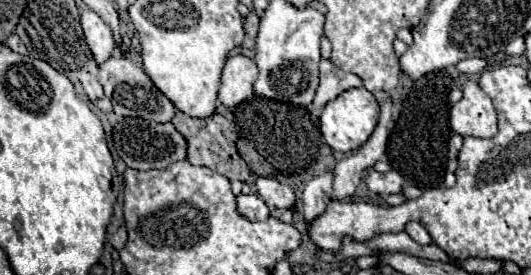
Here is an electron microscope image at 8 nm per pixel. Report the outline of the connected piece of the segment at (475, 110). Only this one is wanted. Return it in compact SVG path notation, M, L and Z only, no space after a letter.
M473 80L463 84L463 98L453 104L449 122L461 136L491 138L497 132L497 112L493 102Z

